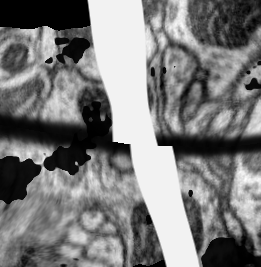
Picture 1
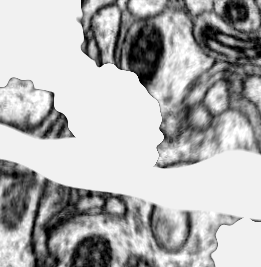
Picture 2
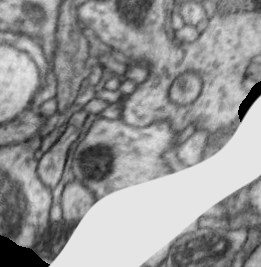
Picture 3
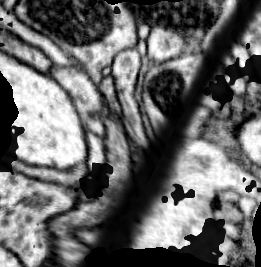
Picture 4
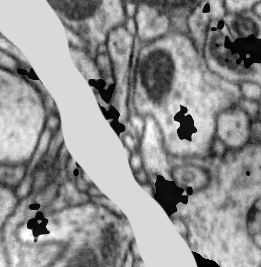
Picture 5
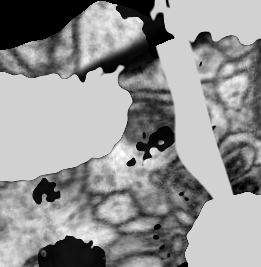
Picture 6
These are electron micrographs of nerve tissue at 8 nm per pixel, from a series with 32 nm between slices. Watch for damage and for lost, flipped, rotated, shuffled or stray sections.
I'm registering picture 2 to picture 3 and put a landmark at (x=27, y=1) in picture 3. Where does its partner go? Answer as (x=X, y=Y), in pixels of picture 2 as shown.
(x=2, y=223)

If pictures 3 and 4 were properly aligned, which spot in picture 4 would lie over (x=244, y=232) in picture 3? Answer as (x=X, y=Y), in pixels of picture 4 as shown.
(x=242, y=90)

